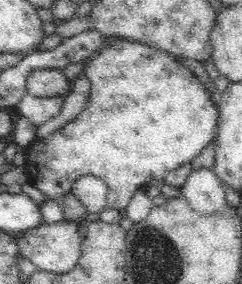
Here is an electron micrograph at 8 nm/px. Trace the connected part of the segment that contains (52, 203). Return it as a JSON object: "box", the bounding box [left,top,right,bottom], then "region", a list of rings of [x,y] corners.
{"box":[24,38,218,223],"region":[[[112,38],[105,41],[104,45],[96,52],[93,52],[92,56],[88,57],[84,62],[84,66],[82,74],[91,82],[91,93],[89,93],[89,103],[87,103],[87,107],[85,107],[71,123],[63,125],[61,129],[57,129],[55,133],[47,135],[45,139],[36,139],[25,147],[26,163],[24,168],[26,169],[28,183],[37,187],[46,197],[45,201],[41,202],[39,206],[42,223],[59,223],[59,221],[63,221],[63,204],[59,202],[59,199],[61,199],[61,195],[65,195],[65,193],[72,193],[73,182],[78,177],[83,177],[83,175],[93,175],[102,179],[107,184],[108,191],[106,200],[108,207],[113,207],[113,209],[122,212],[125,207],[127,207],[129,200],[133,197],[133,193],[135,193],[137,189],[145,186],[147,182],[153,181],[153,179],[163,179],[163,177],[171,173],[171,171],[181,167],[184,163],[190,162],[216,137],[218,107],[215,106],[214,100],[211,99],[206,85],[204,85],[193,71],[190,71],[185,65],[176,61],[173,54],[159,49],[153,49],[151,46],[126,40],[125,38]]]}

